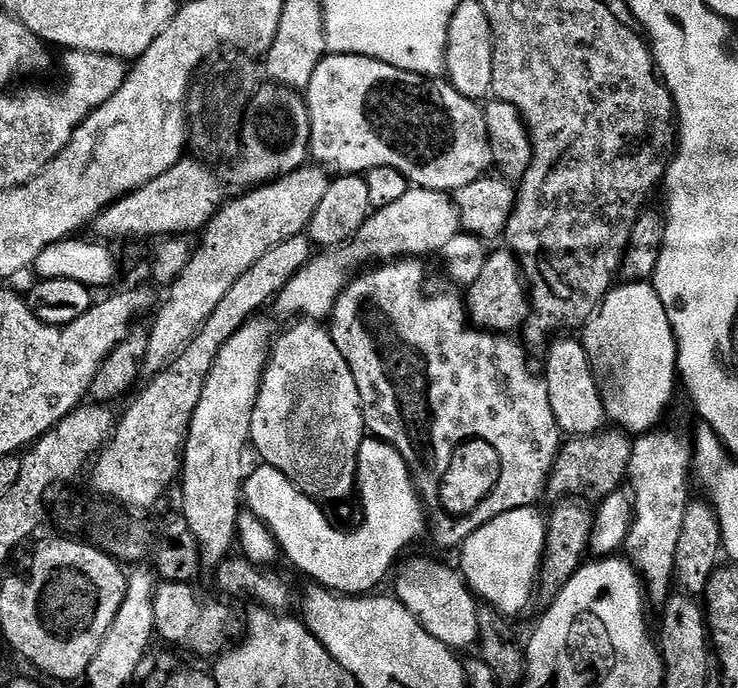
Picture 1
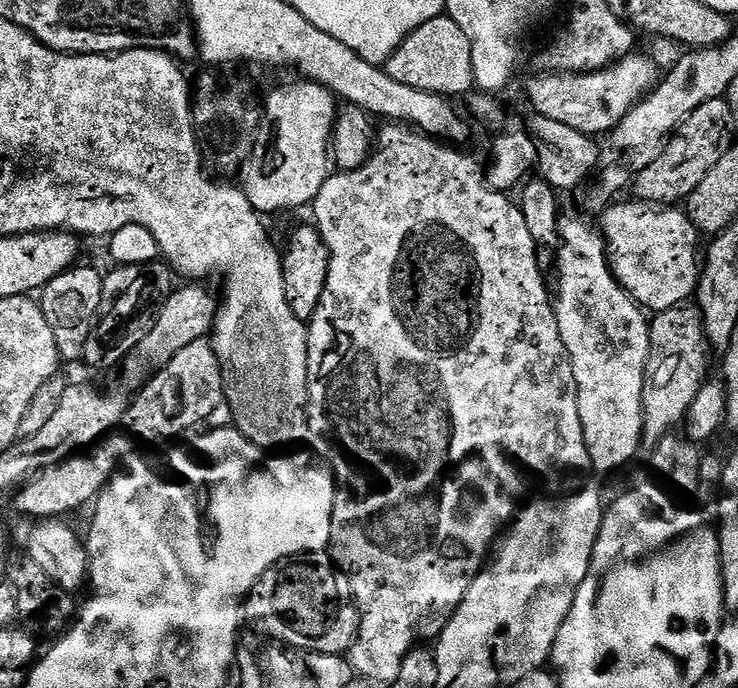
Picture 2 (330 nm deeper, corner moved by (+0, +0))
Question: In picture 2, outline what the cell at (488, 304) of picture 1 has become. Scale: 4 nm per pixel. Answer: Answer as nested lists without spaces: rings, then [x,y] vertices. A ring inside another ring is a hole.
[[[636,198],[629,204],[620,203],[607,205],[598,223],[608,250],[608,263],[620,287],[652,314],[691,301],[702,271],[702,234],[687,211],[680,206],[646,204]]]

